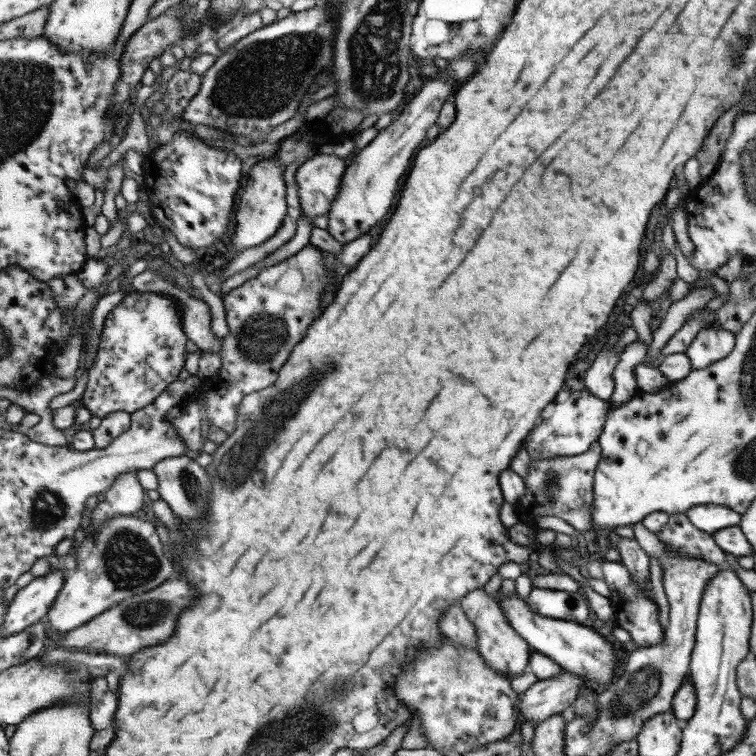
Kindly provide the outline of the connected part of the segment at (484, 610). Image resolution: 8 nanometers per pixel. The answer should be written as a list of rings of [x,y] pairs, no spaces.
[[[478,588],[468,594],[461,602],[466,614],[474,621],[479,631],[481,652],[486,662],[500,674],[506,674],[508,678],[516,678],[526,674],[530,670],[532,654],[536,651],[530,642],[521,636],[510,624],[504,609],[492,596],[488,596],[484,589]]]

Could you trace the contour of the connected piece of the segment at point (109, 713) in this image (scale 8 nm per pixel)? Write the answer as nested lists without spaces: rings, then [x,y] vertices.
[[[96,678],[92,700],[92,722],[96,730],[108,730],[116,723],[119,707],[119,696],[110,690],[107,678]]]

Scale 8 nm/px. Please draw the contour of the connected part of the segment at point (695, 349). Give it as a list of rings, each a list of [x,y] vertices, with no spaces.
[[[702,328],[685,350],[690,359],[691,368],[704,369],[732,352],[736,334],[722,328]]]

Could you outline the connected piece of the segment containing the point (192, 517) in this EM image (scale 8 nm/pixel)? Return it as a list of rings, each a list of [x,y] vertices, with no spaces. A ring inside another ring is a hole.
[[[190,456],[166,458],[153,468],[159,478],[159,493],[161,498],[168,503],[177,518],[183,523],[204,521],[211,514],[211,500],[214,497],[214,483],[210,469],[200,466],[200,462]]]

